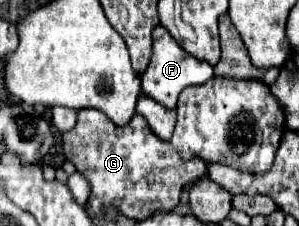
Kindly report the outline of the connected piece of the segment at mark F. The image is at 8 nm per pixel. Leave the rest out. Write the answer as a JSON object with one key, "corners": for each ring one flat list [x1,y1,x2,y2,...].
{"corners":[[157,25,153,29,153,55,151,55,151,63,149,63,147,71,141,75,141,87,143,87,145,95,155,99,163,107,175,109,177,97,179,97,179,93,185,87,201,85,201,83,209,81,209,77,213,77,213,71,211,71,209,63,199,61,199,59,191,57,187,51,183,51,181,45,177,45,175,39,169,35,169,31,165,31,165,27]]}

